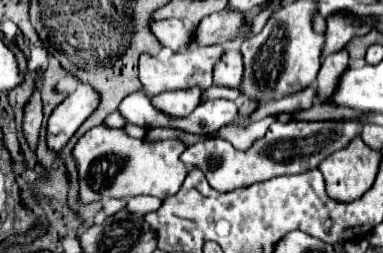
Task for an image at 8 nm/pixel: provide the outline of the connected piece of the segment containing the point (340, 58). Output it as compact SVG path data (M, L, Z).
M342 49L340 53L334 53L334 55L328 55L322 63L322 71L318 73L318 95L320 95L320 103L328 103L330 95L334 95L332 87L336 87L342 71L346 71L348 67L348 53L346 49Z

